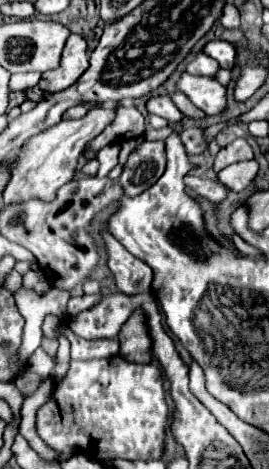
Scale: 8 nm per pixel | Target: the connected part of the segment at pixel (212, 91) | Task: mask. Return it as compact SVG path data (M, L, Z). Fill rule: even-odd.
M184 72L178 82L178 90L184 92L208 116L222 114L228 106L228 90L216 78L198 78Z

